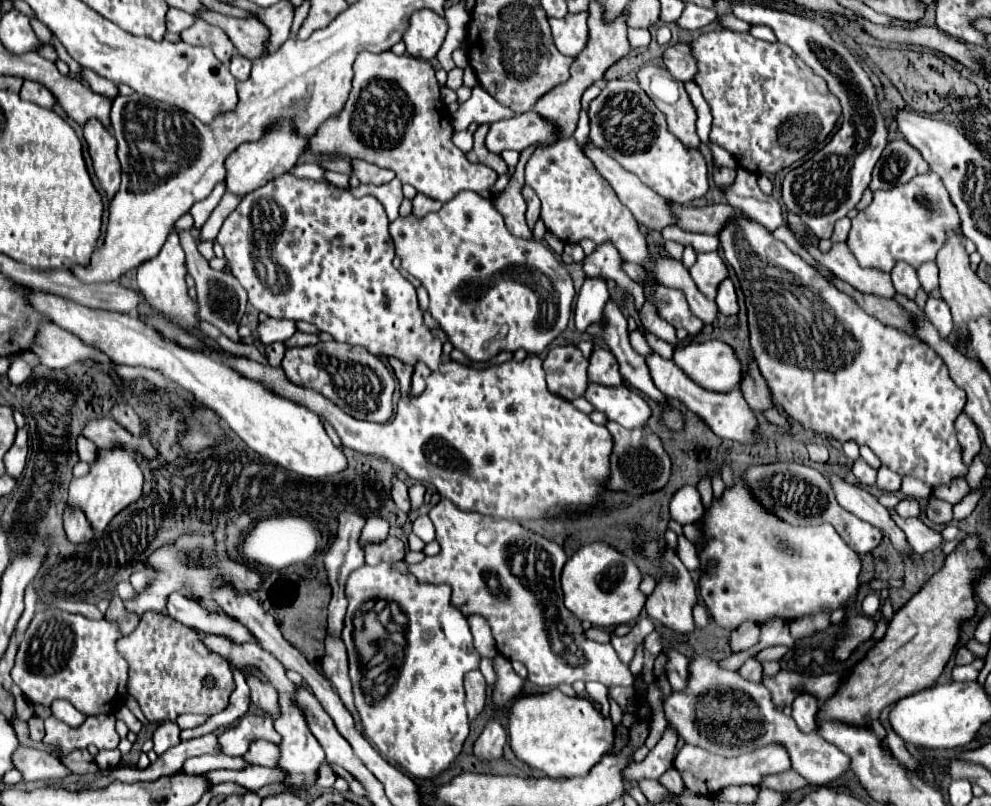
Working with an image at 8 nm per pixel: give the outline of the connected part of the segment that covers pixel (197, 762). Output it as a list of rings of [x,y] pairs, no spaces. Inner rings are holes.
[[[205,754],[199,758],[189,758],[183,764],[183,770],[189,774],[203,774],[207,770],[215,770],[215,768],[227,768],[227,770],[241,770],[247,764],[241,758],[231,758],[225,754]]]

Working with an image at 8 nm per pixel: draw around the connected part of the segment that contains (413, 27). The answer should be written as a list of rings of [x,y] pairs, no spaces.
[[[429,8],[417,10],[411,16],[411,24],[403,36],[403,42],[407,44],[407,54],[421,60],[435,58],[445,40],[445,32],[447,32],[445,16],[439,16]]]

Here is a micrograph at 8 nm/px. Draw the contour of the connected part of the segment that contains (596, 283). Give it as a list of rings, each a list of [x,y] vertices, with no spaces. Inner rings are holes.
[[[587,276],[577,298],[575,306],[575,326],[585,332],[585,328],[601,318],[603,306],[609,298],[607,280],[603,276]]]

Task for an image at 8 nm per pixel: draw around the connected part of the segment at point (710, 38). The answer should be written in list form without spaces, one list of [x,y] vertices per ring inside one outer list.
[[[733,30],[703,34],[693,40],[691,46],[699,66],[695,82],[699,84],[713,114],[709,138],[713,144],[731,152],[741,168],[747,168],[753,174],[775,174],[791,166],[795,160],[801,160],[813,150],[813,146],[821,146],[835,128],[841,116],[839,98],[829,92],[823,78],[813,74],[813,70],[805,66],[805,62],[799,60],[789,46],[783,46],[781,42],[771,44],[757,40],[747,32],[741,34]]]

